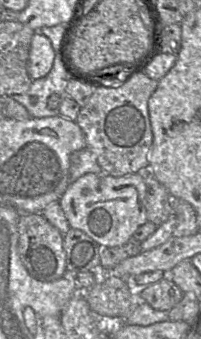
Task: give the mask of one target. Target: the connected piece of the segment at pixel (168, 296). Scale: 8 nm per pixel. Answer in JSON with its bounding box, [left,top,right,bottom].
[138,271,184,311]

